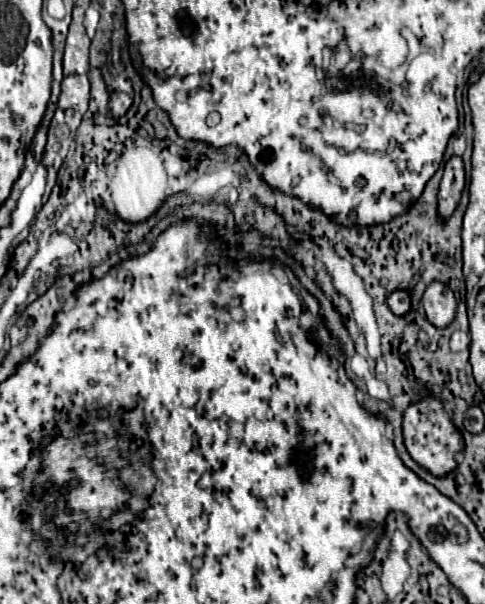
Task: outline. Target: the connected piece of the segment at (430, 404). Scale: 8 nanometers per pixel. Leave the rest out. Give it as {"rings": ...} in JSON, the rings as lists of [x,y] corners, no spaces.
{"rings":[[[426,398],[422,402],[410,404],[404,412],[404,444],[410,452],[410,456],[424,466],[434,476],[446,476],[450,470],[456,468],[454,452],[464,450],[464,440],[460,432],[454,428],[448,412],[444,410],[444,404],[438,398]]]}

